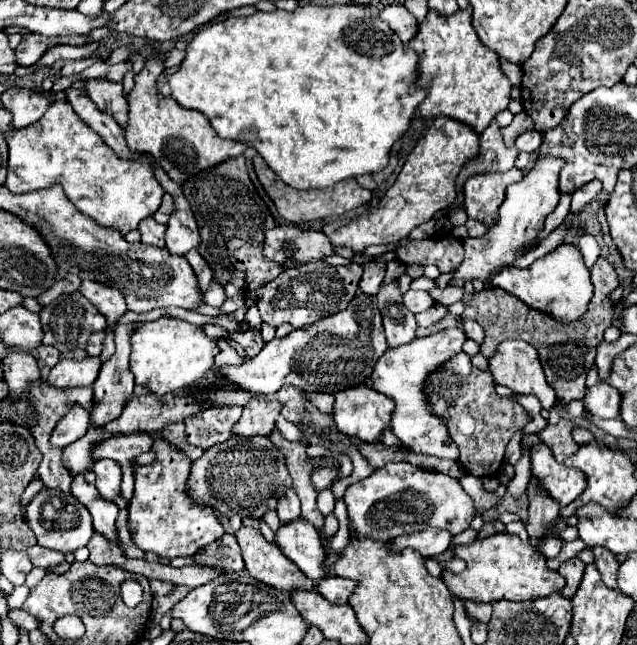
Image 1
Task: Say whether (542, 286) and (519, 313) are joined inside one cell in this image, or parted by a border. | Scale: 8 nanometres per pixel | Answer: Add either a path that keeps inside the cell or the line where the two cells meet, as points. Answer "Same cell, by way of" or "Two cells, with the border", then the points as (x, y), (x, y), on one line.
Two cells, with the border (491, 286), (502, 288), (504, 291), (518, 297), (528, 307), (536, 309), (537, 312), (548, 314), (563, 324)

